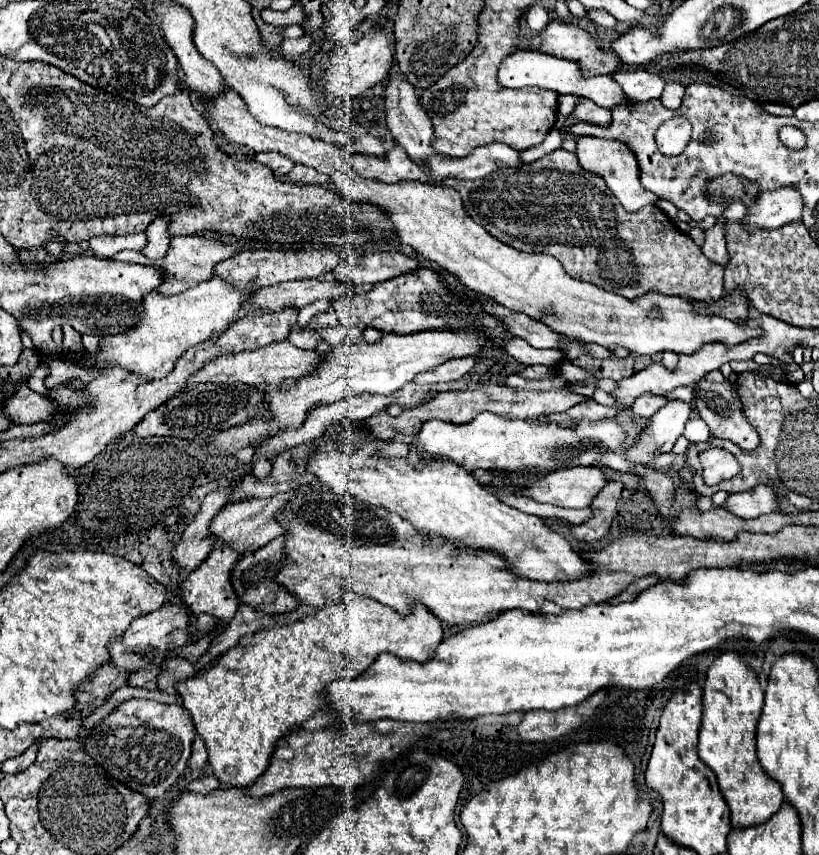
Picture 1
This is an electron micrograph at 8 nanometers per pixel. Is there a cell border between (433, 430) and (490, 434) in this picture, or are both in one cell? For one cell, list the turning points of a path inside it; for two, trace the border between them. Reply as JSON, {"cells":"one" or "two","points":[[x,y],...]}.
{"cells":"one","points":[[462,441]]}

